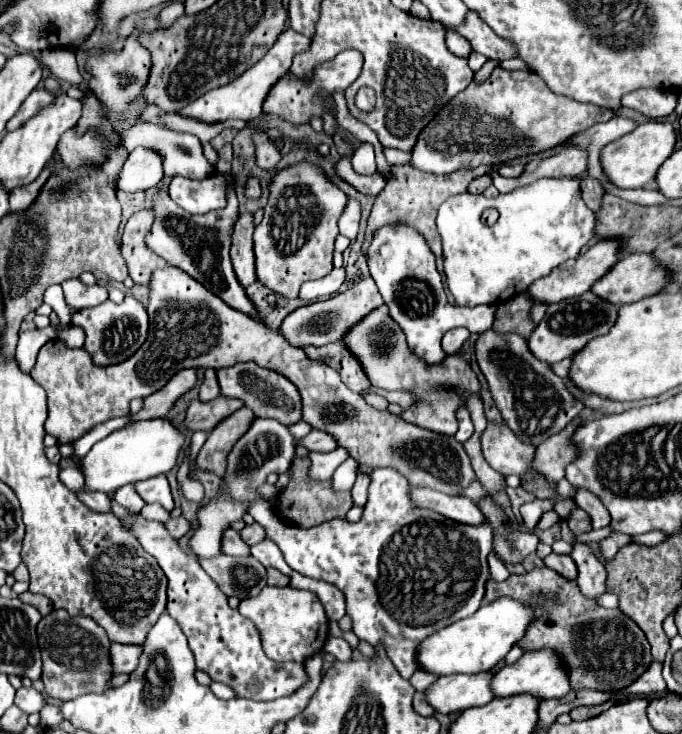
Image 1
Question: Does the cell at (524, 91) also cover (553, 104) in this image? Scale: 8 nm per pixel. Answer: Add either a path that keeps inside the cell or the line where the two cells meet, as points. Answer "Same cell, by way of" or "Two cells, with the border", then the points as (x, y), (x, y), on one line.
Same cell, by way of (539, 93)

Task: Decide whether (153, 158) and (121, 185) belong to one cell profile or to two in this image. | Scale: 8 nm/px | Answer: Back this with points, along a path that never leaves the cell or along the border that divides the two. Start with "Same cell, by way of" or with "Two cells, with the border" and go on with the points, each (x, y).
Same cell, by way of (137, 172)

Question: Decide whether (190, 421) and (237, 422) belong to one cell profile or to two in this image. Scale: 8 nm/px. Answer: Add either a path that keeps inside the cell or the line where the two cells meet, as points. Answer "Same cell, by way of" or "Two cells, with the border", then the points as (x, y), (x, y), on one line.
Two cells, with the border (208, 433), (220, 421), (223, 421), (226, 417), (229, 417), (244, 406)

